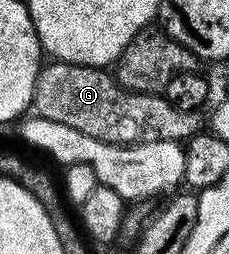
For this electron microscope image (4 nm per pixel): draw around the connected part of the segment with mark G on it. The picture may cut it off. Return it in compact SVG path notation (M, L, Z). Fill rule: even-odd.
M50 61L43 66L38 73L32 107L39 119L60 121L60 125L80 129L80 133L88 133L96 141L118 143L121 147L136 143L182 143L204 127L204 119L197 110L181 111L161 94L126 91L109 70L75 63Z

